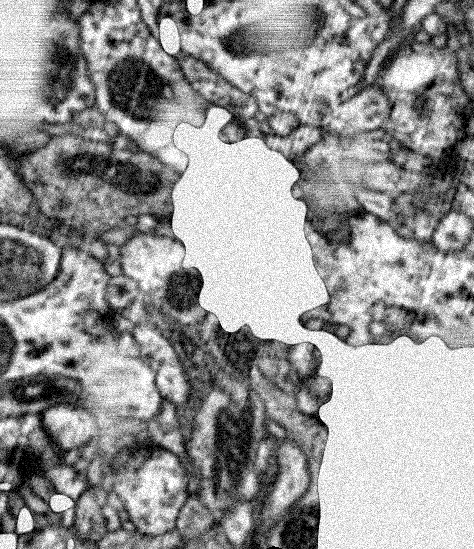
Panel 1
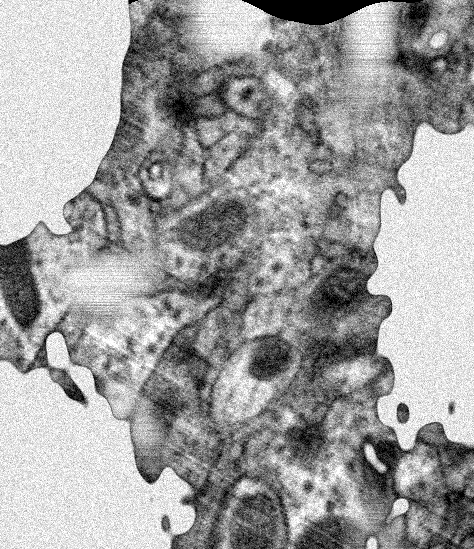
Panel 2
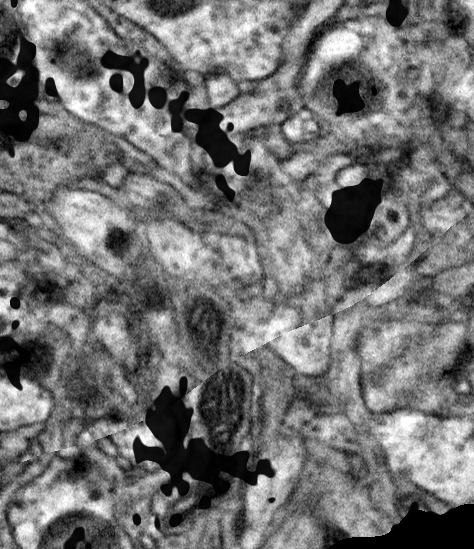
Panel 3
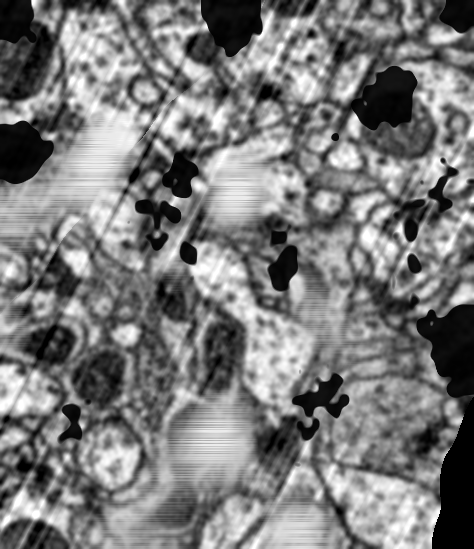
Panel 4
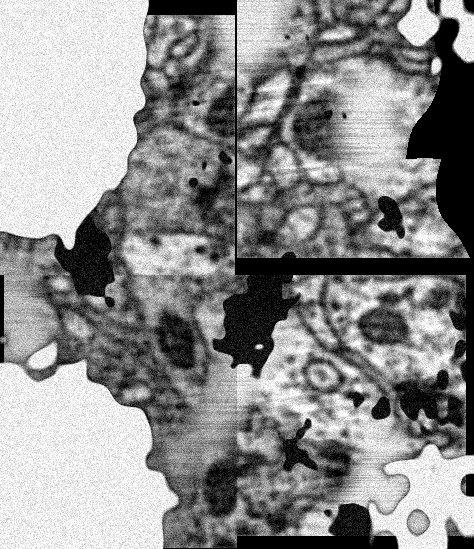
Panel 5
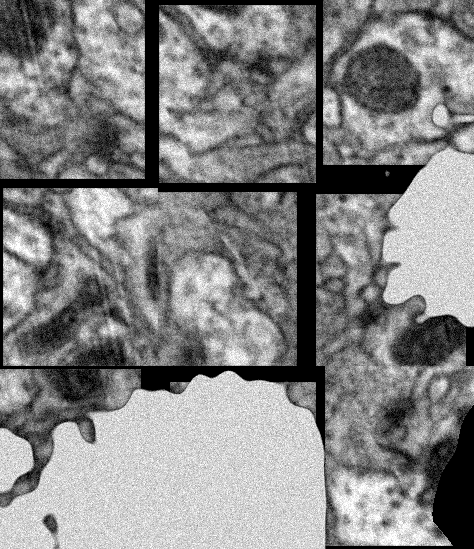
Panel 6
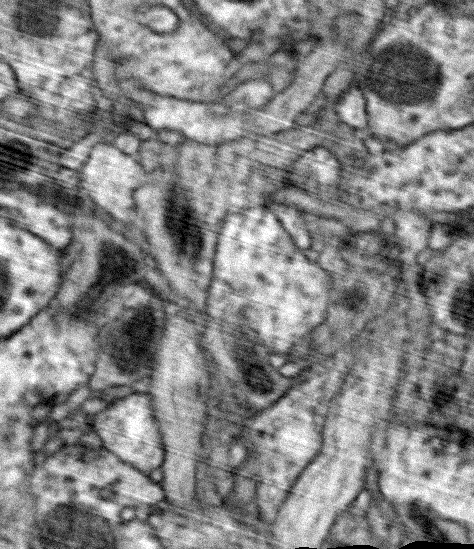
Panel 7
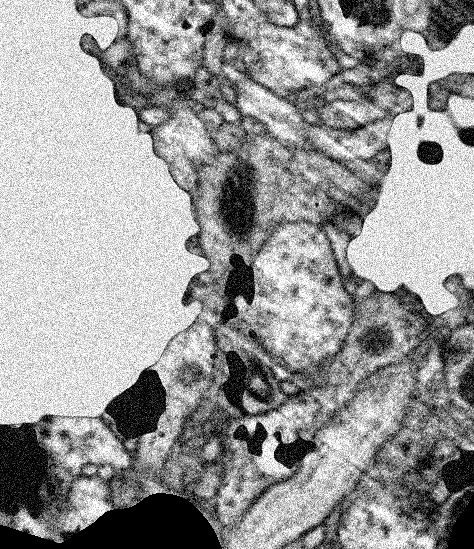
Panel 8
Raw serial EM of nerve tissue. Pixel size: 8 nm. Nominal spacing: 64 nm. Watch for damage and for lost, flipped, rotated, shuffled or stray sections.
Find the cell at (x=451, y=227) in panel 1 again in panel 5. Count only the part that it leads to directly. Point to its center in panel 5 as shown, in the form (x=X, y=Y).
(x=170, y=28)

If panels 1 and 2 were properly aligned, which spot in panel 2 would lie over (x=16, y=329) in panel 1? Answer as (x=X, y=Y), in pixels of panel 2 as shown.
(x=317, y=521)

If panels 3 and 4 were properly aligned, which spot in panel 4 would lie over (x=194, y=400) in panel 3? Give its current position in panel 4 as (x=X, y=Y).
(x=164, y=428)

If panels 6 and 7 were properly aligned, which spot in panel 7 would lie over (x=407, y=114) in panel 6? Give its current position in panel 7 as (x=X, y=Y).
(x=433, y=105)

